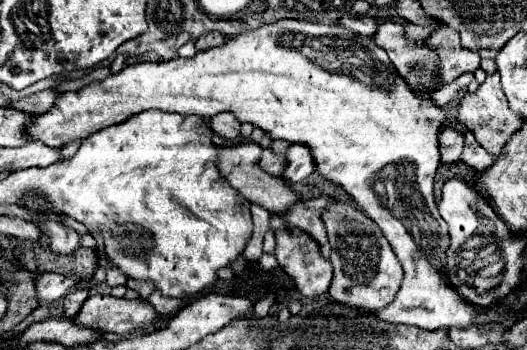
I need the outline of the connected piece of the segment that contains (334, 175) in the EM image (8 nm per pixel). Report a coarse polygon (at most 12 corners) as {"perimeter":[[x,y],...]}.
{"perimeter":[[280,20],[126,66],[24,126],[60,148],[146,110],[304,144],[404,268],[376,318],[482,310],[442,276],[446,114],[374,38]]}

